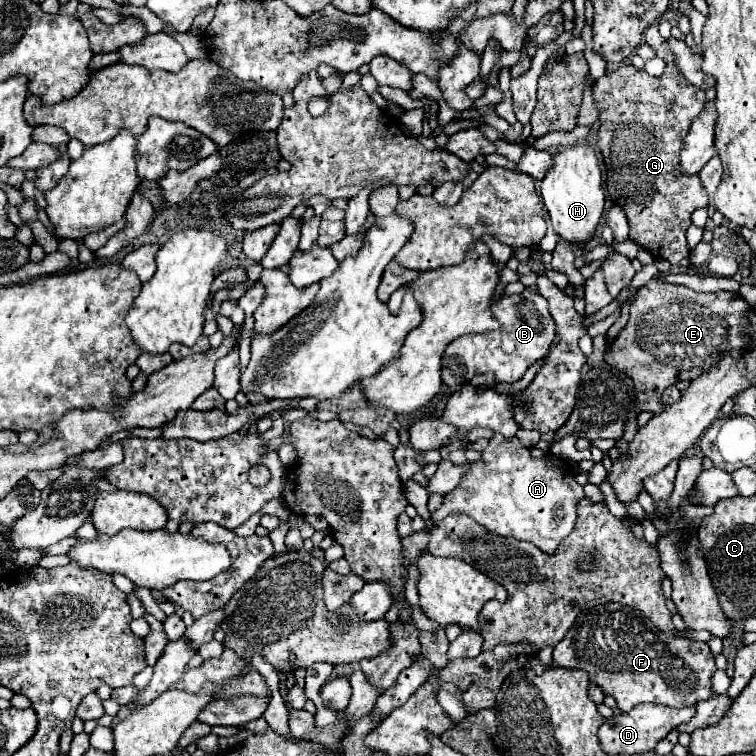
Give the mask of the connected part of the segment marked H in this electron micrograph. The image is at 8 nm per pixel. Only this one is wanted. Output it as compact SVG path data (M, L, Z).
M574 144L560 150L554 156L554 168L540 182L540 192L544 206L550 214L554 232L570 242L572 246L584 248L596 232L596 226L604 212L604 190L602 190L602 172L598 158L588 144Z

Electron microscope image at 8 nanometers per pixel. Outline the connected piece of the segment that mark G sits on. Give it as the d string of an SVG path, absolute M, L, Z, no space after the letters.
M652 24L644 36L646 44L652 46L652 50L666 62L666 70L662 76L650 76L644 70L622 66L608 74L604 74L600 80L594 82L592 96L596 102L596 108L600 112L600 130L598 130L598 146L604 156L606 164L606 188L614 204L620 204L628 216L630 224L630 240L634 240L638 246L646 248L650 254L658 254L660 258L668 260L674 270L690 268L690 248L686 242L686 230L692 224L690 216L698 206L708 204L708 192L704 190L700 178L696 174L682 174L680 170L680 148L682 140L692 124L692 118L700 114L704 108L706 96L704 90L692 86L676 66L676 56L670 50L668 42L658 34L658 24Z

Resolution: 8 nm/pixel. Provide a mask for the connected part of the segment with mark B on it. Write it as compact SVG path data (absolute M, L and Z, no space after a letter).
M534 290L502 296L492 304L492 312L500 322L498 330L456 338L442 356L442 382L446 386L464 386L476 374L494 372L498 382L516 382L524 372L548 352L556 338L556 324L548 312L548 302Z

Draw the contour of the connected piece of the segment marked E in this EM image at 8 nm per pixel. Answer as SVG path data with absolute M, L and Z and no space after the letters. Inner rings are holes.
M648 282L630 304L630 320L618 332L614 350L606 354L606 362L624 372L634 382L636 403L628 412L622 438L631 442L638 431L637 417L644 410L660 412L660 394L678 380L698 378L704 370L716 366L728 352L736 358L744 354L750 338L742 334L748 328L744 318L748 304L740 294L730 292L694 292L686 286L664 282Z

